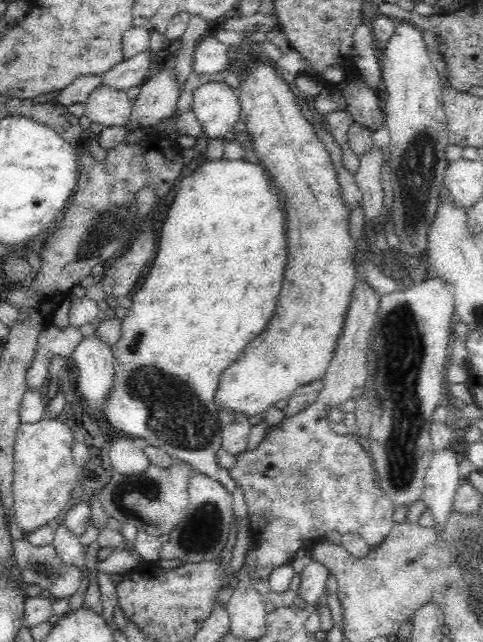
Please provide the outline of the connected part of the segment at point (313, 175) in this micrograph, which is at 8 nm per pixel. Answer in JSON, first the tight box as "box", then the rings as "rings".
{"box":[213,57,356,417],"rings":[[[265,57],[262,60],[243,58],[239,70],[241,69],[247,69],[249,75],[240,90],[240,116],[245,116],[246,129],[252,134],[255,153],[260,163],[268,169],[268,173],[274,177],[276,187],[280,189],[280,199],[286,207],[286,228],[290,242],[288,266],[276,314],[270,320],[268,328],[250,342],[250,346],[238,356],[238,360],[223,370],[213,396],[219,412],[229,410],[250,417],[267,411],[280,399],[290,398],[299,386],[320,377],[324,378],[355,287],[356,267],[352,256],[356,243],[348,233],[349,216],[338,194],[336,166],[324,144],[316,137],[312,125],[300,113],[291,88],[278,77],[274,63]]]}

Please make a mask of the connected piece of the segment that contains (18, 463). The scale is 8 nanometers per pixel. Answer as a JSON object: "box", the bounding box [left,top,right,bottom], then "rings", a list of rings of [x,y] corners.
{"box":[12,419,80,533],"rings":[[[40,419],[31,423],[20,421],[17,428],[12,495],[15,521],[25,533],[43,524],[53,524],[68,506],[80,469],[72,456],[75,438],[68,424],[58,419]]]}

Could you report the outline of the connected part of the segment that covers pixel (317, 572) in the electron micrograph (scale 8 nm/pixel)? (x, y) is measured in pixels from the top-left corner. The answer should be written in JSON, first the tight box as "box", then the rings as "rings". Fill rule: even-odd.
{"box":[294,558,328,609],"rings":[[[312,558],[310,564],[300,573],[300,585],[294,593],[295,597],[299,596],[311,609],[318,598],[327,592],[327,577],[328,569]]]}

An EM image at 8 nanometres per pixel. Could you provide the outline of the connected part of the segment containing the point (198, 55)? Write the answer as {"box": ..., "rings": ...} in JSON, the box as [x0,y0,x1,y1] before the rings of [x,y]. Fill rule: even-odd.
{"box":[191,34,228,74],"rings":[[[213,34],[200,39],[194,49],[191,74],[216,74],[226,66],[228,46],[220,43]]]}

